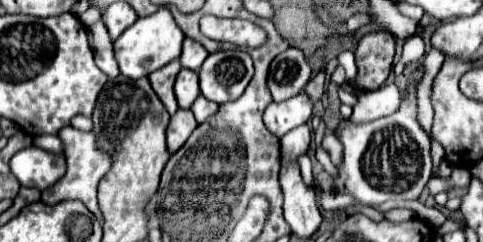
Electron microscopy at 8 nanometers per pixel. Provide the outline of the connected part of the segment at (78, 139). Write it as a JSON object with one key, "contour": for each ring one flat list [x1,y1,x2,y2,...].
{"contour":[[68,126,68,128,62,128,62,130,58,132,58,136,64,140,64,156,66,156,68,170,66,170,66,174,64,174,50,190,44,192,44,202,46,202,46,204,58,204,58,202,62,202,62,200,80,200,84,206,88,206,90,212,94,212,94,216,96,216,100,222,104,222,102,212,100,212,100,208,98,208,96,188,98,188,100,174,108,172,110,166,112,166,110,154,98,148,98,144,96,144,96,134,94,134,94,132,82,132,82,130,76,130,74,126]]}

